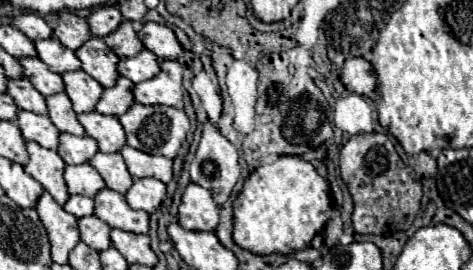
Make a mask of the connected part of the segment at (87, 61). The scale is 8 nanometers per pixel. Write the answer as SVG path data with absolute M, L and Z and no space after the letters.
M88 38L78 50L76 50L78 60L82 62L82 70L90 74L96 82L100 82L104 88L114 86L118 72L118 56L104 44L102 38Z

